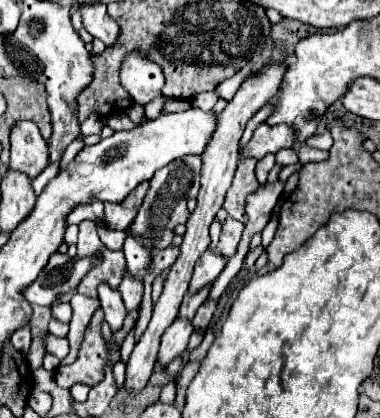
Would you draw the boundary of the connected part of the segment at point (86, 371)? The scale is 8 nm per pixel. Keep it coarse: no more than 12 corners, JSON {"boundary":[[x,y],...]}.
{"boundary":[[102,312],[86,326],[76,362],[54,372],[60,388],[96,386],[120,360],[102,336]]}

